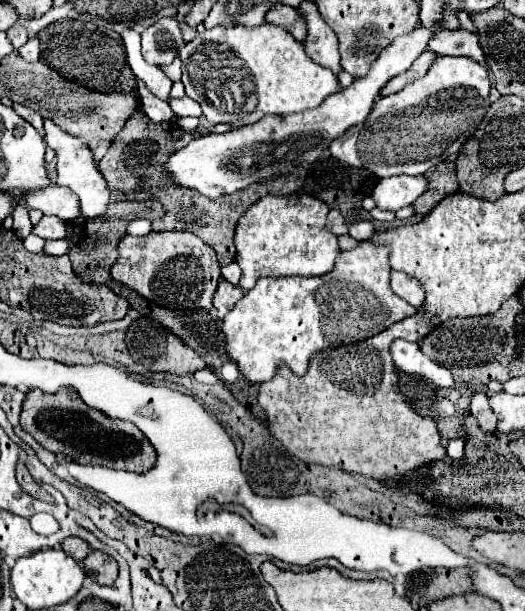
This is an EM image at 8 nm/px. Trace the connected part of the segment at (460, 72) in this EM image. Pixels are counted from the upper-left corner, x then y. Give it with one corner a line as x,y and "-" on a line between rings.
439,56
423,78
407,84
397,94
379,98
379,102
375,102
371,114
363,124
349,128
341,138
331,142
331,154
333,158
349,166
367,168
377,178
425,174
427,170
431,170
431,166
443,162
451,152
459,152
461,144
467,140
467,136
489,110
489,88
489,74
479,62
467,56

